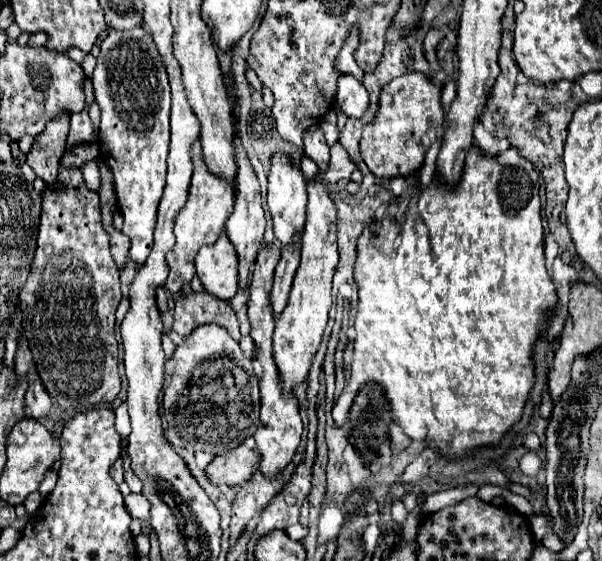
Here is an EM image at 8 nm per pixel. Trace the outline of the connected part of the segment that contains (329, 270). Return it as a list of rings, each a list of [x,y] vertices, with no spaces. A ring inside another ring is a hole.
[[[319,182],[307,184],[307,222],[305,222],[305,234],[303,234],[303,250],[301,250],[301,264],[297,268],[289,300],[285,310],[275,322],[275,334],[273,334],[273,354],[277,368],[283,376],[283,388],[293,390],[301,382],[307,380],[307,372],[311,366],[311,358],[317,352],[317,346],[321,342],[327,314],[331,308],[331,278],[339,260],[337,254],[337,210],[327,194],[325,186]]]

